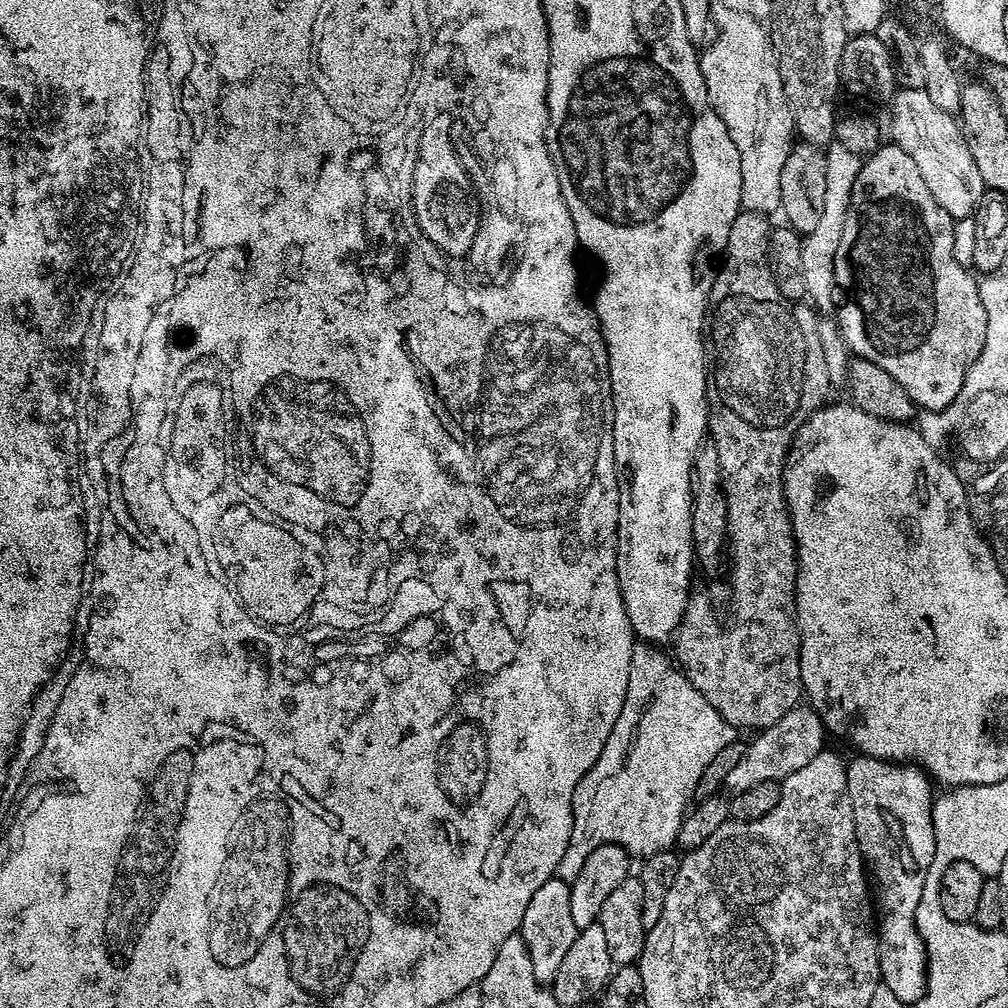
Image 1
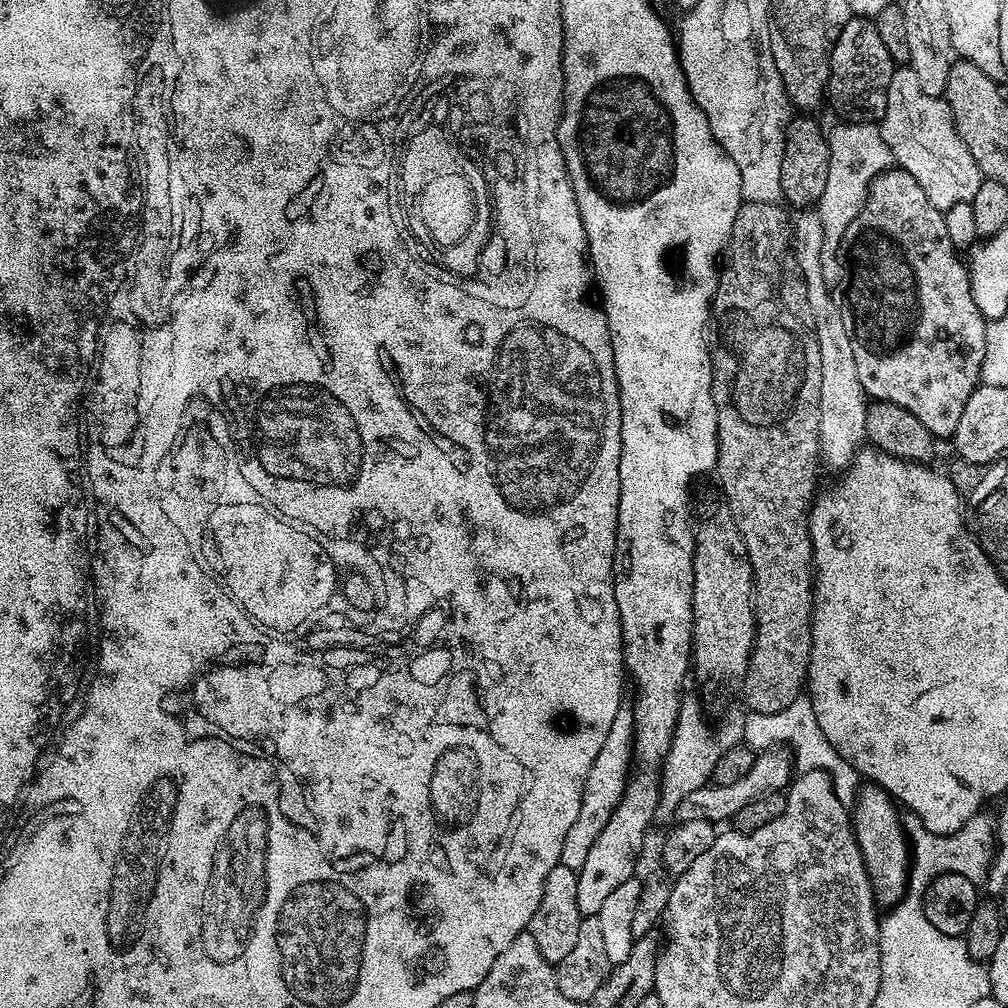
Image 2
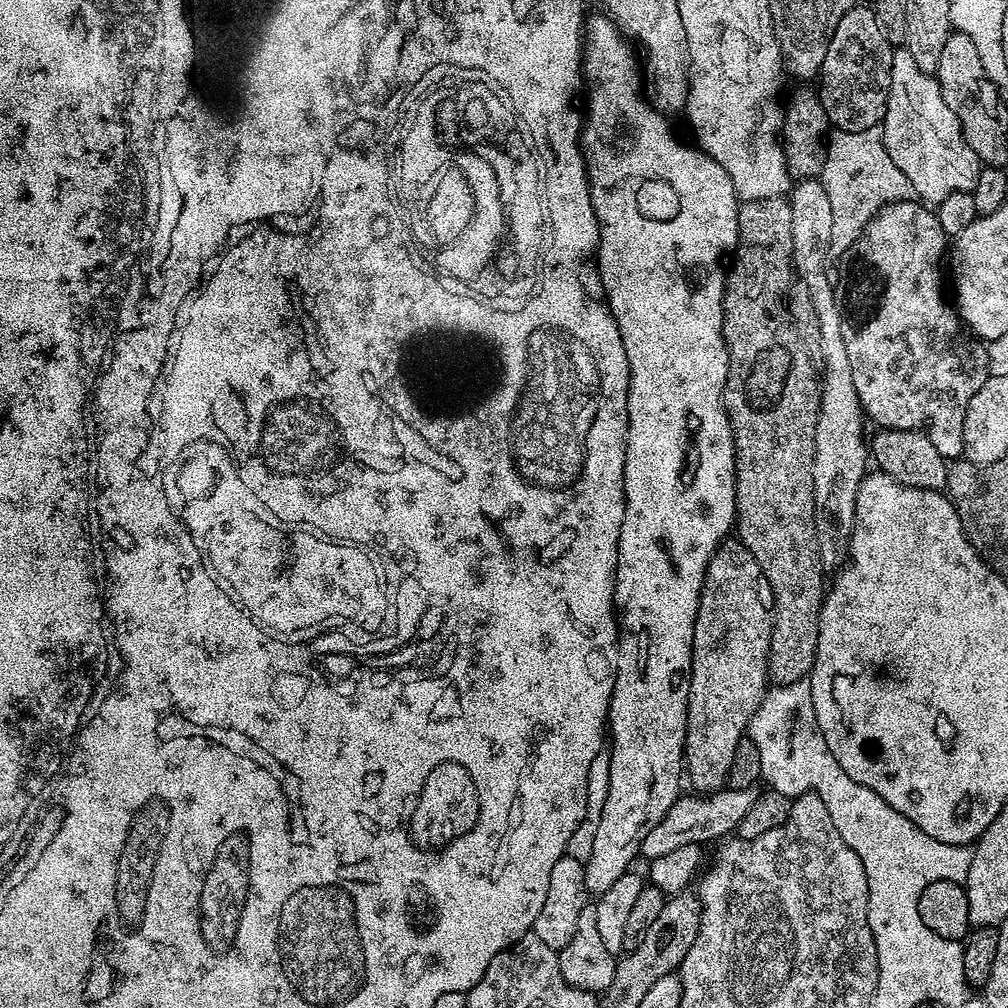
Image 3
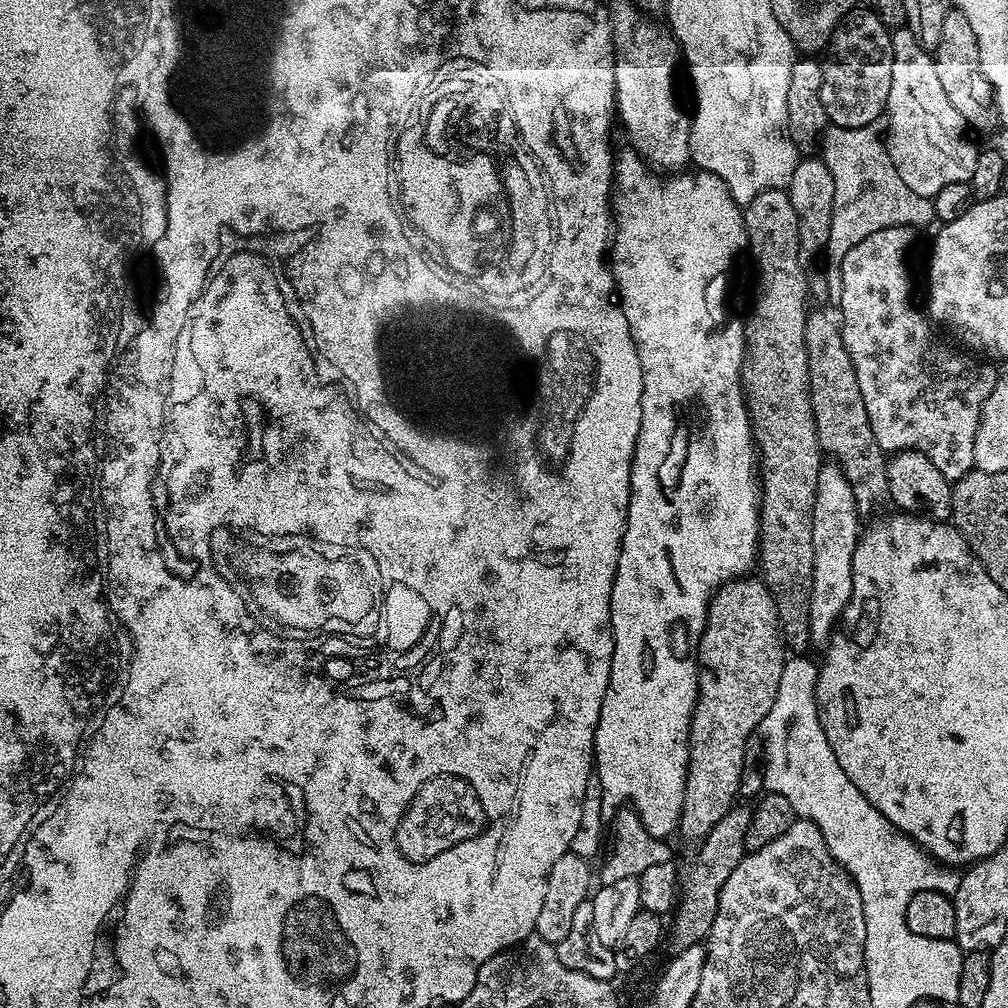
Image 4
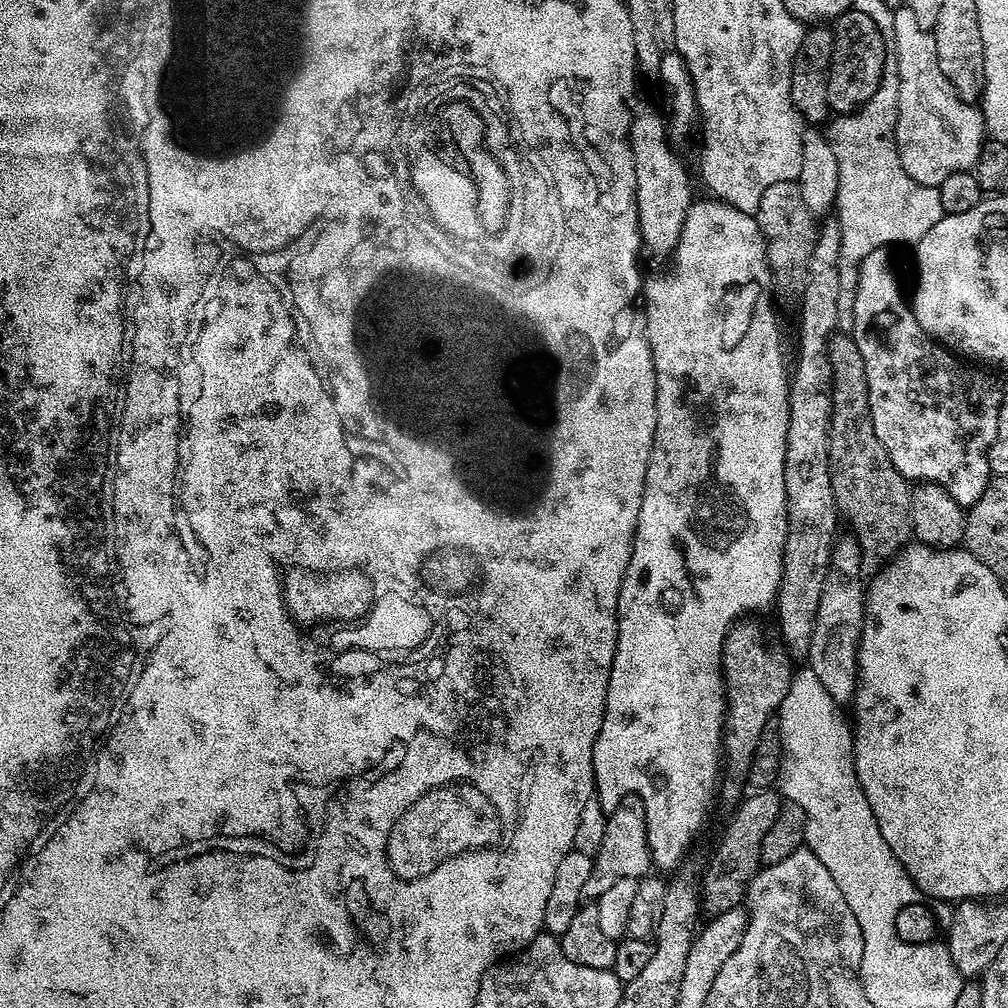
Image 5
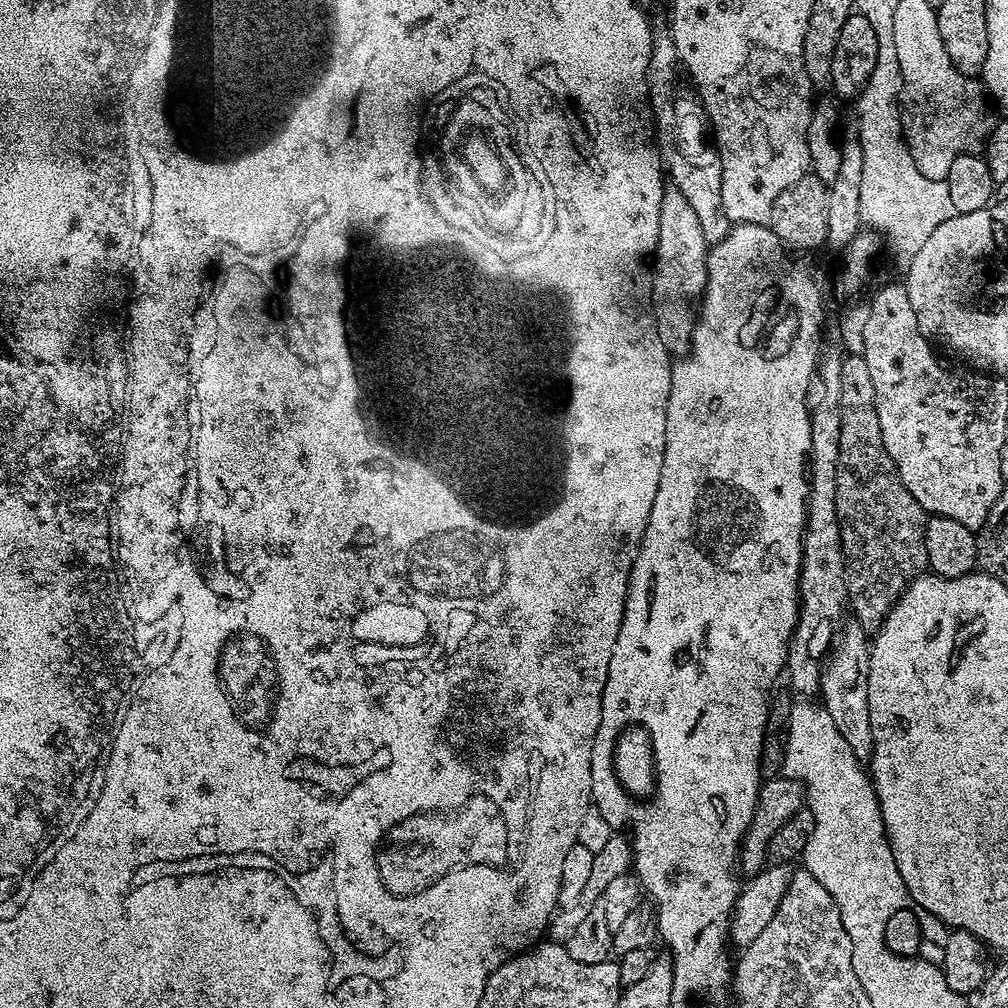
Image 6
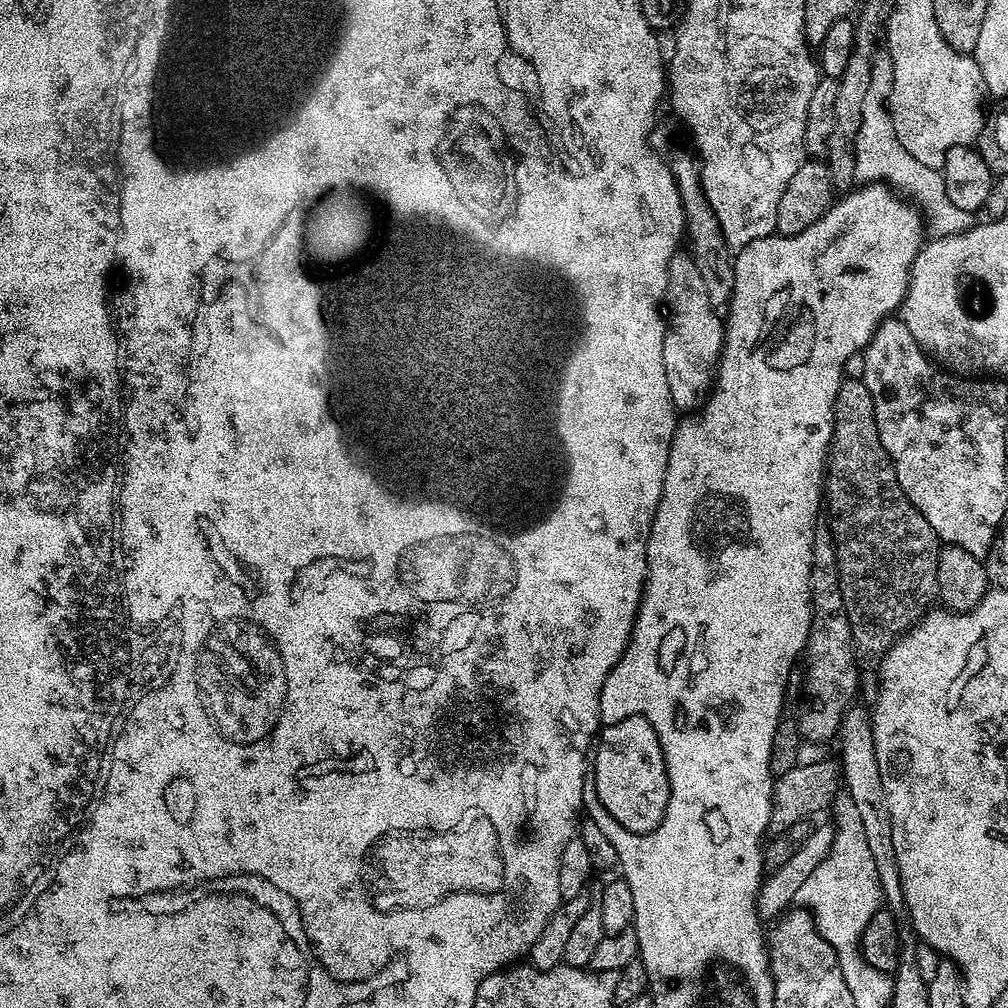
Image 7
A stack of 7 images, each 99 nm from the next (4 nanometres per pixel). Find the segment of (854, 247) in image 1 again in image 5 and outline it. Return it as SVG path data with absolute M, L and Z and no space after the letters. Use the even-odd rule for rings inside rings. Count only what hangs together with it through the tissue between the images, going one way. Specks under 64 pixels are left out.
M875 248L861 262L860 271L856 274L856 297L850 321L851 338L862 354L862 362L866 362L866 382L870 394L870 418L874 422L874 434L878 434L878 442L882 442L882 446L886 446L886 454L890 454L890 462L894 462L894 466L903 474L905 480L941 484L954 498L954 502L958 502L961 508L967 510L972 507L974 502L978 502L978 498L982 498L992 476L988 451L998 434L998 410L1002 402L1002 388L1001 385L996 385L986 373L979 372L976 368L967 368L964 365L967 363L959 355L953 354L945 345L933 340L931 336L927 336L922 330L922 326L918 326L916 315L912 313L909 301L900 293L900 284L896 281L895 274L892 273L892 264L888 261L888 254L890 254L888 248Z

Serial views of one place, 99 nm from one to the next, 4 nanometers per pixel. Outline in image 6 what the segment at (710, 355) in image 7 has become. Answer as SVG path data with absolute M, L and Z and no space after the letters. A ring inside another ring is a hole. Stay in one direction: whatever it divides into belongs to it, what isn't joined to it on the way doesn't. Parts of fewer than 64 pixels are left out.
M668 186L663 189L660 197L660 225L658 226L658 238L656 239L656 272L660 275L660 288L664 296L656 300L656 320L654 316L654 332L665 349L672 350L675 344L687 345L692 333L694 323L693 313L684 312L701 295L704 283L707 280L706 273L706 241L701 234L699 222L695 217L694 210L690 208L686 198L682 196L676 187Z

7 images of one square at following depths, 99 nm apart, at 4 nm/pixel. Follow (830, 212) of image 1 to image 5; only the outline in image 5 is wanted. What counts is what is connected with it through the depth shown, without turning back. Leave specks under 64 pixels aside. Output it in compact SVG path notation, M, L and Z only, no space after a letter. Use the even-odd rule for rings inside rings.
M888 50L881 84L873 96L855 112L837 115L826 128L830 150L834 150L834 158L838 158L834 219L840 224L840 261L836 269L840 320L844 322L852 318L856 274L860 271L861 262L875 248L888 248L892 244L914 246L930 231L930 226L945 215L939 188L914 182L900 161L896 149L899 85L896 54Z

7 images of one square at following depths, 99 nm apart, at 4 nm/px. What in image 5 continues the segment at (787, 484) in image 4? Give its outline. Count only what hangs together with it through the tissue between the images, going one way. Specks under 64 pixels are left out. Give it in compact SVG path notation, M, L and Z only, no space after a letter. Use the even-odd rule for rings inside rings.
M794 180L774 182L762 194L758 210L754 213L760 233L764 235L768 271L774 284L784 292L799 293L808 279L808 259L816 245L818 224L812 212L802 202L802 190Z

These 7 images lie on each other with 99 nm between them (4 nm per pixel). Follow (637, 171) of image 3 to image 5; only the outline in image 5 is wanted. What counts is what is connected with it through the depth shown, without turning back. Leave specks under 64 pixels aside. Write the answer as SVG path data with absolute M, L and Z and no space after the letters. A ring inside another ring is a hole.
M707 198L708 200L697 199L692 207L688 209L684 225L682 226L682 234L680 240L676 243L672 256L672 272L668 272L661 278L660 284L656 284L652 288L652 293L648 296L648 301L644 304L644 316L642 312L642 320L646 325L646 337L648 339L648 348L652 352L652 361L656 367L656 429L654 430L654 438L656 441L652 443L652 463L649 464L646 470L646 482L644 483L644 493L642 494L642 510L638 510L638 522L636 523L636 537L632 543L632 557L626 566L626 574L622 578L622 586L618 594L618 606L616 607L616 653L614 654L614 662L610 670L610 682L606 690L606 706L604 707L604 721L598 730L598 738L594 742L594 750L592 751L592 769L596 775L596 787L594 789L595 799L600 801L602 810L606 814L611 814L612 811L620 805L620 799L623 796L634 795L637 796L644 804L643 817L646 821L648 829L648 848L652 851L652 863L658 869L668 868L672 870L679 865L680 861L685 859L688 846L692 842L696 831L704 822L704 815L708 812L708 803L711 802L712 796L714 800L714 793L718 788L718 780L716 784L716 770L720 768L720 741L722 738L722 727L726 722L726 697L724 694L724 687L722 681L722 655L724 649L724 638L728 634L729 628L737 623L738 618L743 612L752 612L755 608L764 608L773 603L776 599L776 592L780 589L780 579L782 578L782 566L784 565L784 543L788 537L788 499L786 498L786 486L784 485L784 459L786 458L786 446L788 445L788 386L790 383L789 373L784 373L784 356L780 353L780 340L776 336L768 336L772 332L772 316L768 312L756 312L756 303L764 296L764 287L770 284L770 273L768 271L768 258L766 255L766 245L764 242L764 235L760 233L760 227L756 221L755 215L750 212L743 212L734 206L725 204L723 200L715 198Z

